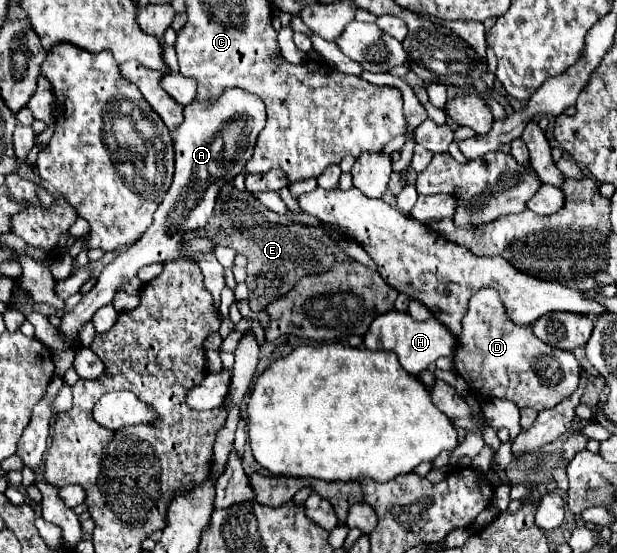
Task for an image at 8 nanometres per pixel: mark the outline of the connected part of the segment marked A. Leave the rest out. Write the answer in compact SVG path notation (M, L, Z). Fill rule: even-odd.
M230 89L226 95L210 101L192 101L184 107L184 119L172 133L174 139L174 151L176 151L176 171L172 185L168 193L164 195L164 201L154 213L154 223L146 229L146 233L136 241L132 247L128 247L124 253L118 253L114 261L110 261L102 273L96 279L96 285L82 295L82 301L62 317L60 331L74 343L78 337L78 329L84 321L92 319L92 315L108 305L116 291L126 291L130 295L140 295L142 283L136 273L144 265L160 263L166 259L174 259L180 253L180 239L182 229L196 229L208 223L212 217L216 195L222 183L232 181L234 175L242 173L242 167L246 159L250 159L254 149L254 139L262 131L266 123L266 111L264 103L246 91Z

